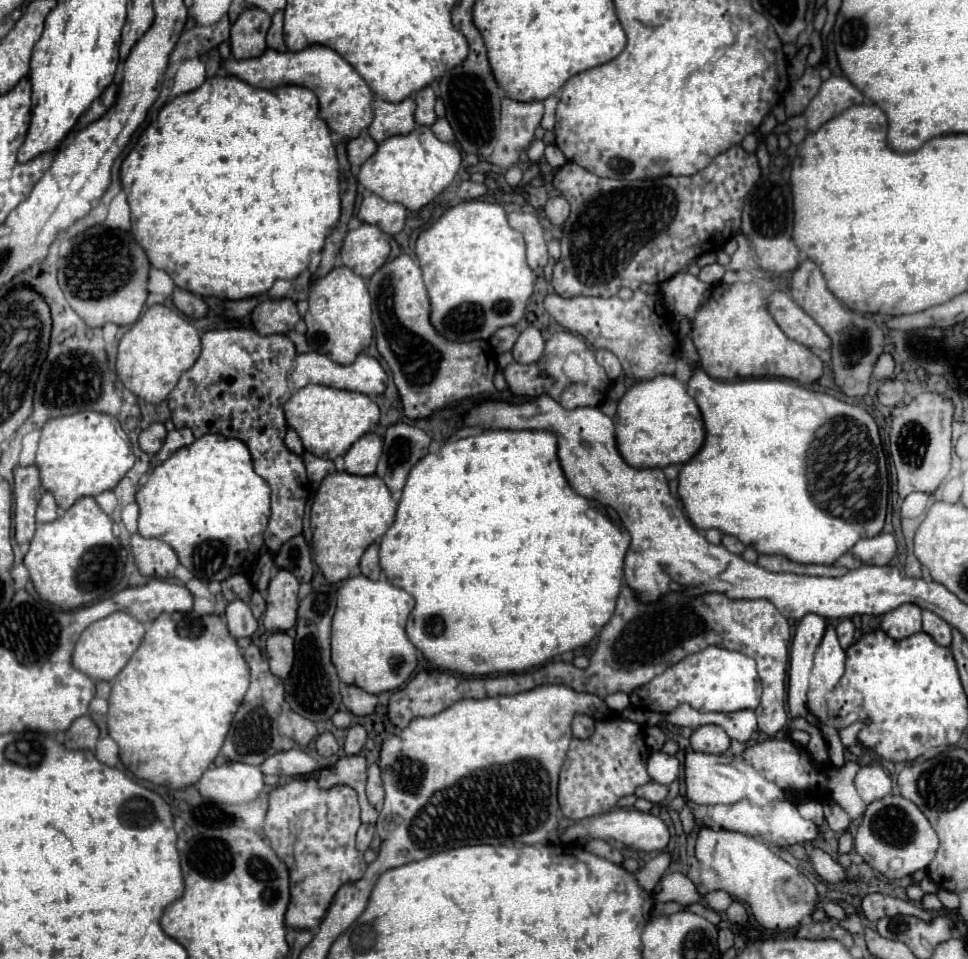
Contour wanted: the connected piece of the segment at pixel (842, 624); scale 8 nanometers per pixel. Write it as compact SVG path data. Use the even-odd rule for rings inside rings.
M850 618L846 620L840 620L838 626L836 626L836 632L838 632L838 640L840 640L840 646L846 650L852 640L854 640L854 622Z

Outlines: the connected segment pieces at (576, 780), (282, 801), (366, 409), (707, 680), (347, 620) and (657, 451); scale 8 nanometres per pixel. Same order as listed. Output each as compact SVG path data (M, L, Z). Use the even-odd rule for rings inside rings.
M622 718L596 720L596 728L590 738L572 738L570 742L568 758L562 766L558 786L558 802L562 814L570 820L582 820L614 810L620 798L634 794L638 786L652 780L646 772L648 756L650 750L644 742L642 726Z
M304 778L270 790L264 834L290 872L290 904L286 910L286 926L298 930L316 930L336 890L344 882L364 874L364 856L354 846L358 828L360 808L356 792L348 786L320 790L314 778Z
M308 384L298 392L294 392L290 400L284 404L284 412L286 412L288 426L298 432L304 450L328 460L344 456L348 448L360 436L370 432L380 420L378 404L370 396L360 392L320 386L320 384Z
M708 646L702 652L690 654L670 666L646 686L640 686L636 694L654 712L672 712L680 704L690 704L700 712L736 712L746 708L754 710L760 704L762 686L756 672L756 662L752 658L720 646Z
M354 576L340 584L338 606L332 618L332 664L336 666L338 678L344 684L360 686L368 694L380 694L400 688L410 674L416 670L416 648L406 636L406 620L414 608L414 598L402 588L392 586L386 580L370 580L366 576Z
M662 374L652 380L638 382L620 398L616 416L616 446L622 458L632 468L664 468L670 464L684 464L702 448L702 444L704 444L704 424L700 410L694 398L686 392L686 384L682 384L674 376Z

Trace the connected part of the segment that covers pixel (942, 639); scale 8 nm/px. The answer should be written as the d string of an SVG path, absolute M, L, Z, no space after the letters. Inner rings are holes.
M924 610L924 632L934 638L936 644L940 646L950 646L952 634L950 634L950 624L944 622L940 616L936 616L930 610Z

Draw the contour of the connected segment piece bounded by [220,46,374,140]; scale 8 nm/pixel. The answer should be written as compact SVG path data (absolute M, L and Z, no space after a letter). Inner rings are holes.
M308 46L300 52L276 52L268 48L258 58L236 60L230 56L220 64L228 74L256 88L276 88L284 84L310 88L318 96L320 116L324 118L324 122L328 122L330 130L342 134L348 140L356 138L372 122L372 90L344 58L340 58L340 54L336 54L328 46Z

